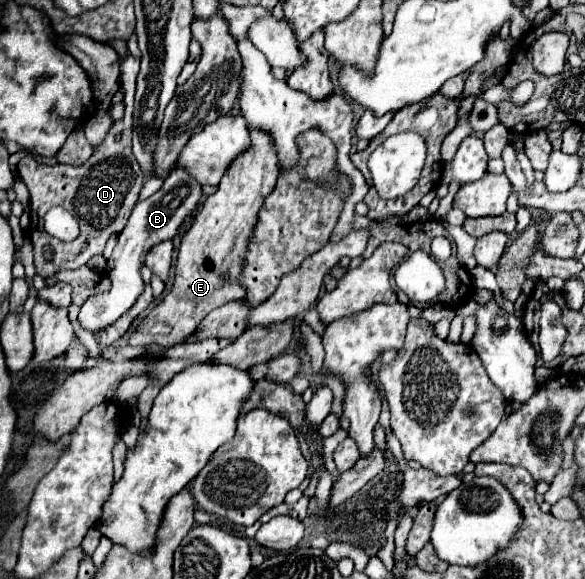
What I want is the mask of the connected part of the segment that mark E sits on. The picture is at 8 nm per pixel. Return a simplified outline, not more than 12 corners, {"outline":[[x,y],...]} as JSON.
{"outline":[[271,138],[225,172],[175,282],[129,346],[175,346],[231,300],[279,166]]}

